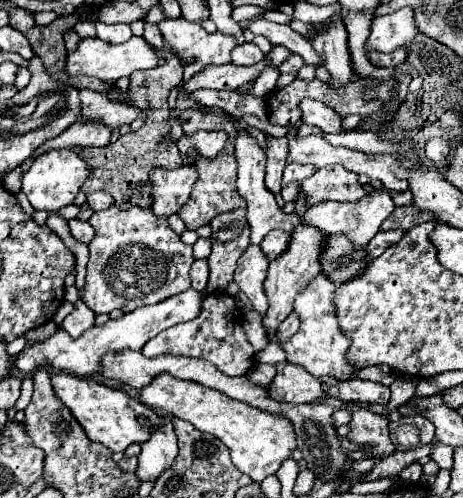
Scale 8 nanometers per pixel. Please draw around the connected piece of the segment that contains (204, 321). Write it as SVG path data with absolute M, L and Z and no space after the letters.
M225 292L209 294L203 300L203 312L195 320L163 330L155 338L151 338L143 346L141 352L148 358L165 354L165 352L205 358L213 362L227 376L245 376L255 366L255 350L245 338L245 332L241 326L241 310L237 306L237 300Z

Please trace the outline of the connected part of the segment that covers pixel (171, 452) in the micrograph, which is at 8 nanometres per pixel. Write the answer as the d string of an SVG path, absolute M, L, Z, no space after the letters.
M165 420L165 424L151 432L151 438L141 444L139 454L139 468L137 478L139 480L157 480L157 476L171 466L171 462L177 456L177 436L173 430L173 422Z

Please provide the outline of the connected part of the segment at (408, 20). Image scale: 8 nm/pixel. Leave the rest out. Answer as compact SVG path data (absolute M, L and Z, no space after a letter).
M407 6L393 14L373 18L371 36L365 46L367 46L367 52L369 50L393 52L401 46L407 46L417 34L419 30L415 26L415 10Z

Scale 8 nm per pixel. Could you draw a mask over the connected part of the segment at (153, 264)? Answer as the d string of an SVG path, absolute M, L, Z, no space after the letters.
M111 206L101 212L93 212L89 218L89 224L95 228L95 238L89 244L89 262L87 262L87 276L85 276L85 288L79 294L79 298L95 312L109 314L115 308L121 308L123 312L131 312L139 306L149 306L155 302L161 302L169 296L175 296L187 288L191 288L189 268L193 264L191 246L185 246L181 238L171 230L169 222L165 218L159 218L153 214L153 210L143 210L139 206L131 206L127 210L119 210L117 206Z

